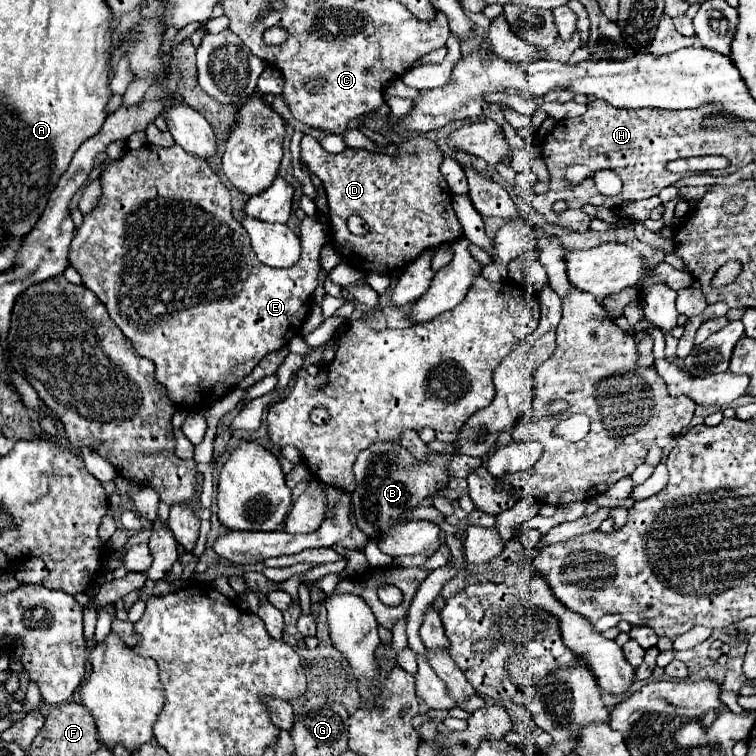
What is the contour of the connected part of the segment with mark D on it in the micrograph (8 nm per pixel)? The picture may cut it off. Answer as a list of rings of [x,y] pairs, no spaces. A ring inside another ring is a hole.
[[[304,135],[302,137],[302,163],[320,177],[326,197],[328,197],[328,227],[334,249],[348,261],[352,267],[364,273],[378,273],[388,275],[392,271],[404,269],[412,263],[420,253],[432,247],[440,247],[442,243],[452,243],[462,237],[462,227],[452,211],[452,191],[444,183],[440,173],[442,151],[436,143],[426,137],[408,137],[406,141],[398,143],[398,151],[394,155],[386,153],[370,153],[366,149],[344,149],[342,153],[328,153],[320,147],[320,143]],[[350,215],[360,215],[368,225],[368,235],[352,235],[346,227],[346,219]]]

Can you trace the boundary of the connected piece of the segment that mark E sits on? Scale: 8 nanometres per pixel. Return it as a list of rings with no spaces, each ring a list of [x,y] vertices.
[[[146,143],[136,151],[126,151],[122,157],[108,161],[104,165],[100,173],[100,183],[102,183],[102,197],[98,205],[88,215],[84,215],[82,225],[76,229],[76,235],[72,239],[70,265],[80,273],[82,285],[90,289],[104,303],[106,309],[110,309],[108,315],[120,327],[124,337],[132,343],[136,355],[154,361],[154,367],[156,367],[154,377],[162,387],[166,387],[168,399],[172,399],[172,403],[178,407],[190,407],[186,411],[204,411],[214,401],[228,395],[228,391],[234,389],[246,375],[250,375],[262,357],[286,347],[290,339],[300,333],[300,327],[310,313],[312,291],[318,287],[318,273],[322,269],[320,249],[328,241],[328,233],[322,229],[322,223],[318,217],[306,217],[300,225],[300,241],[302,241],[300,261],[290,269],[274,269],[260,263],[256,253],[250,247],[250,237],[246,229],[242,229],[242,225],[232,215],[232,199],[230,199],[228,187],[208,167],[208,163],[200,159],[192,159],[192,155],[188,155],[180,145],[164,149],[164,147]]]

